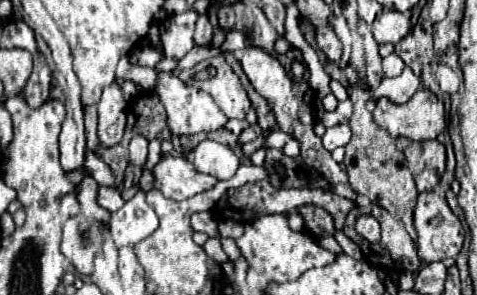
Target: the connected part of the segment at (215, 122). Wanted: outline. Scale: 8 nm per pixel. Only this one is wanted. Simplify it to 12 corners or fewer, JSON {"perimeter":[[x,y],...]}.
{"perimeter":[[159,73],[171,133],[217,131],[227,117],[209,93]]}

